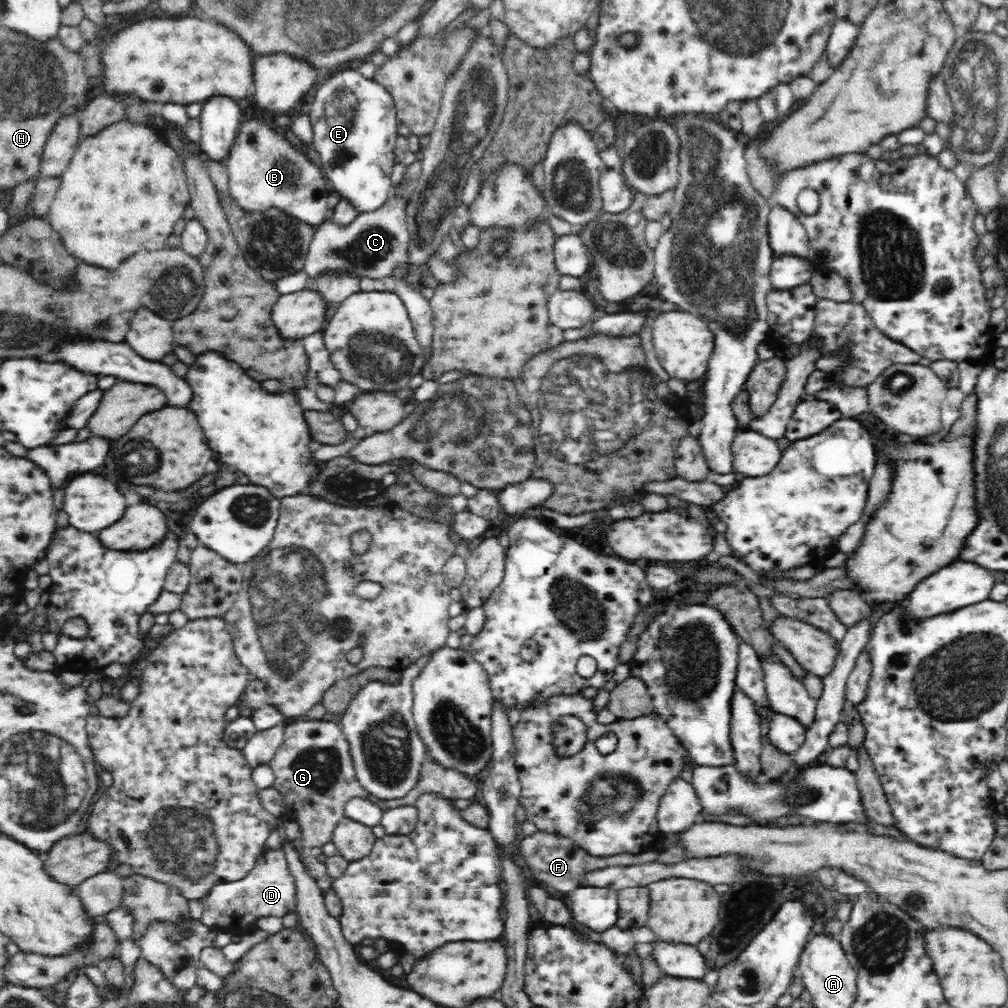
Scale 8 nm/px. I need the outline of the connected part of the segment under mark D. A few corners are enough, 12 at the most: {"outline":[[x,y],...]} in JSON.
{"outline":[[284,851],[263,854],[246,878],[213,886],[201,921],[224,933],[296,906]]}

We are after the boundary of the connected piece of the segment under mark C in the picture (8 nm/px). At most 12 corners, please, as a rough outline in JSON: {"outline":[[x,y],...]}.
{"outline":[[406,197],[316,227],[303,271],[374,280],[409,260]]}

